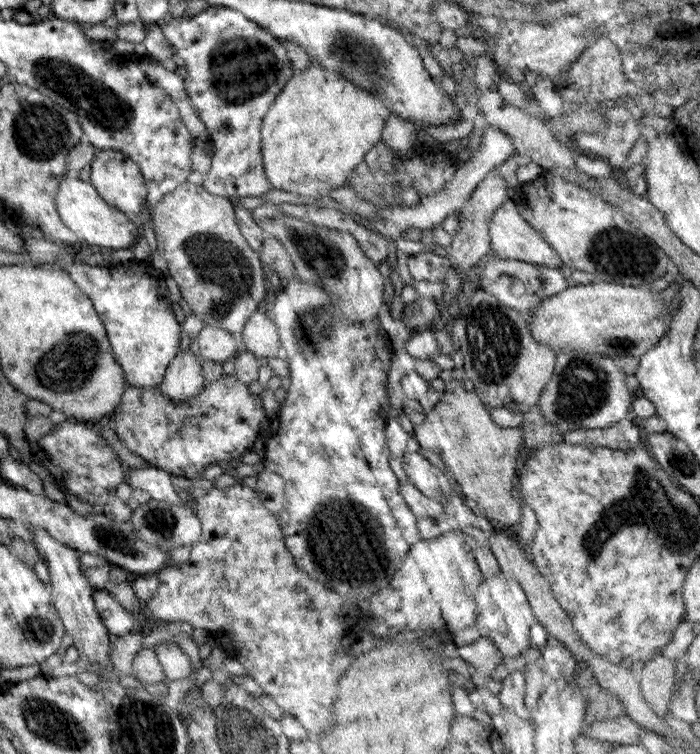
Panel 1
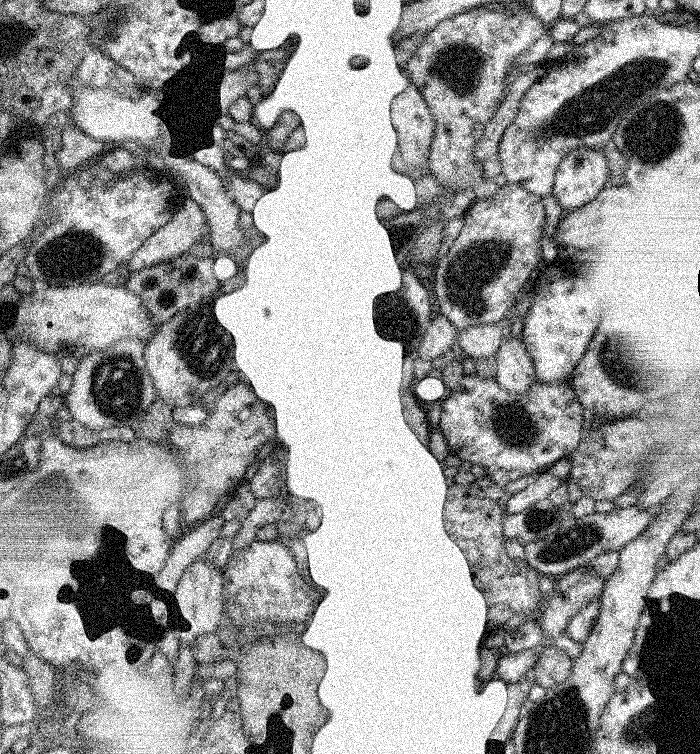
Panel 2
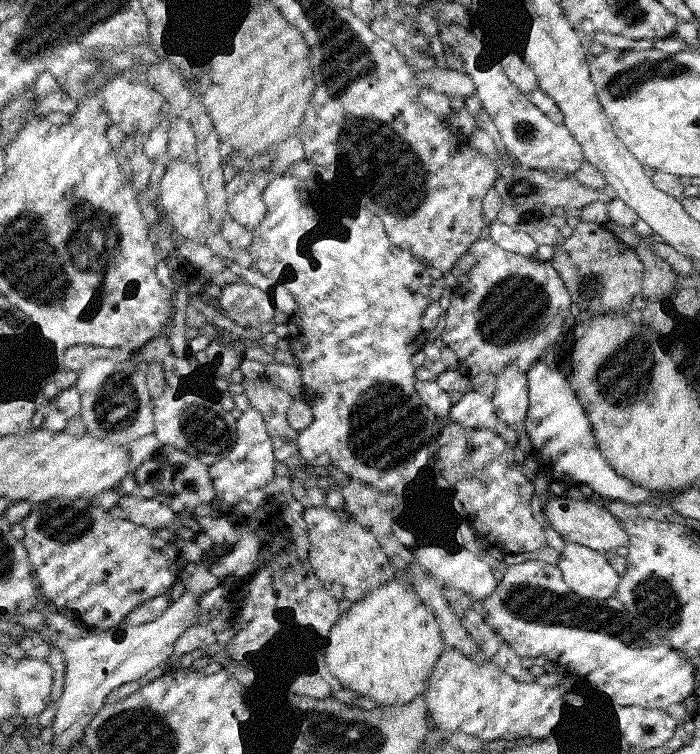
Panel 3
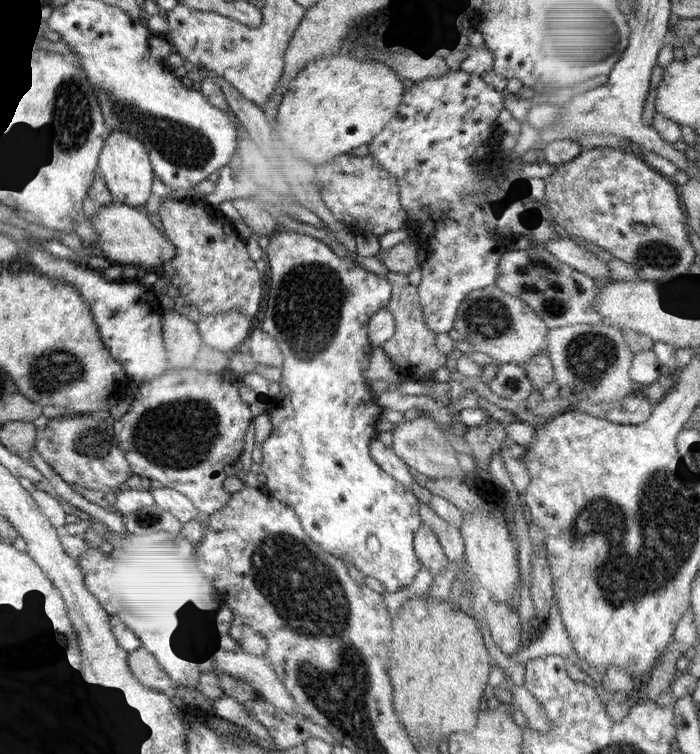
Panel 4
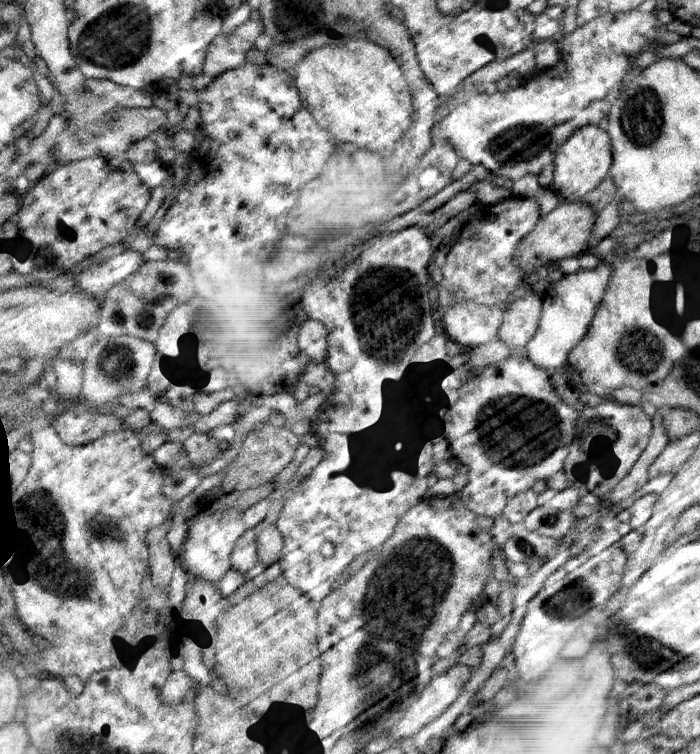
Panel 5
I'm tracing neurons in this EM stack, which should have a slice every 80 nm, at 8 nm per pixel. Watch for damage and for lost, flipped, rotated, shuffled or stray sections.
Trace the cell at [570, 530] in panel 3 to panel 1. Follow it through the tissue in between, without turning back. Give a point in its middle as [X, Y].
[81, 208]

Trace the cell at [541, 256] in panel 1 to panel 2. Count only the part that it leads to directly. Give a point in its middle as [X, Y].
[188, 227]

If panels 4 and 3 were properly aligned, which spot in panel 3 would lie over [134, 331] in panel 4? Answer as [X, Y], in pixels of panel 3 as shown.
[556, 426]

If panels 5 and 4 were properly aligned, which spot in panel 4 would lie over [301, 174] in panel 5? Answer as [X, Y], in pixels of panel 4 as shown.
[393, 175]

